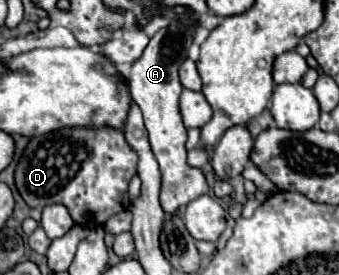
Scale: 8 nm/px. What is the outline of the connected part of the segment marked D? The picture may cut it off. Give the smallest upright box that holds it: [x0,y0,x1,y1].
[16,128,136,226]

